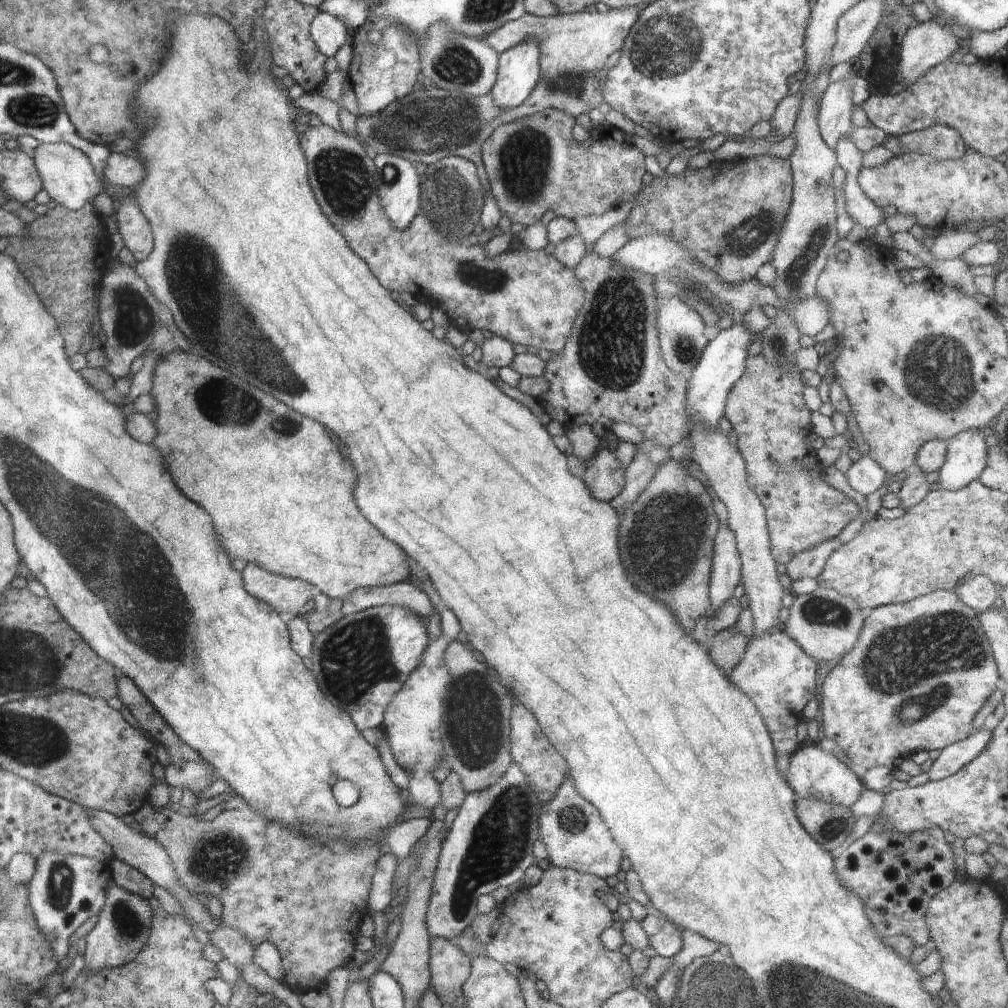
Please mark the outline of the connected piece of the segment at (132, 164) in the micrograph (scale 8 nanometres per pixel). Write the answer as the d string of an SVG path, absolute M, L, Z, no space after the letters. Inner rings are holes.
M111 152L103 175L107 181L110 181L110 184L134 189L144 178L144 166L138 160L137 154Z

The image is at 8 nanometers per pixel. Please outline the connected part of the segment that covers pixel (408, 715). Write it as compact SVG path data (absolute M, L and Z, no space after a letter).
M410 576L408 580L427 593L433 610L440 615L441 634L437 640L428 644L422 664L409 676L398 695L394 696L394 700L386 707L380 727L387 736L395 761L403 770L410 772L410 776L412 776L412 778L409 778L408 788L411 804L422 807L426 812L429 812L429 817L426 818L432 819L432 810L440 800L440 786L430 772L443 762L441 724L444 718L445 696L448 694L449 684L452 683L452 676L445 663L445 650L447 644L450 644L450 641L458 636L461 624L456 615L440 598L430 578L421 581Z

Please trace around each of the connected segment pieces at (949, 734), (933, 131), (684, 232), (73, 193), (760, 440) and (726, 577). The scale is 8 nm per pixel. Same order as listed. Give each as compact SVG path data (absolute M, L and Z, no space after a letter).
M938 589L902 604L881 606L867 612L854 648L840 658L838 664L832 668L822 682L818 697L819 706L822 708L822 717L819 720L820 728L824 737L839 744L854 764L860 764L867 770L879 766L894 770L899 763L910 759L916 752L942 750L968 738L976 731L973 727L974 716L977 715L982 704L997 686L1001 686L1000 675L986 633L979 620L979 612L964 604L955 591Z
M944 125L904 133L897 139L902 153L920 153L940 160L958 160L968 150L960 133Z
M747 157L724 162L715 159L710 166L686 168L675 176L665 172L661 177L654 177L638 192L624 221L628 241L660 233L685 247L698 265L714 271L722 283L739 285L754 279L758 268L770 262L792 195L791 162L778 157Z
M67 142L40 143L35 148L33 160L36 162L37 171L40 173L42 186L48 192L51 200L57 205L79 211L86 203L102 190L102 178L96 176L97 170L89 157L81 149Z
M761 354L750 356L746 359L744 374L731 388L725 406L725 417L736 432L736 444L745 460L747 485L764 507L771 553L781 569L798 553L838 535L861 513L852 499L821 481L824 467L819 462L816 450L804 442L813 432L810 424L812 413L803 399L805 385L800 373L784 373L768 364Z
M721 525L715 536L712 572L709 580L710 614L714 614L730 597L741 580L741 558L734 533L728 525Z

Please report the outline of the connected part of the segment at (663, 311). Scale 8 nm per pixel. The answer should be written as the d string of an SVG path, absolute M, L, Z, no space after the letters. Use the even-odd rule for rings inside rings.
M678 297L660 298L658 302L660 302L657 308L658 338L660 338L660 348L662 348L666 366L673 373L684 375L689 380L693 367L696 366L701 352L708 344L708 339L704 335L704 329L707 326L700 314Z

